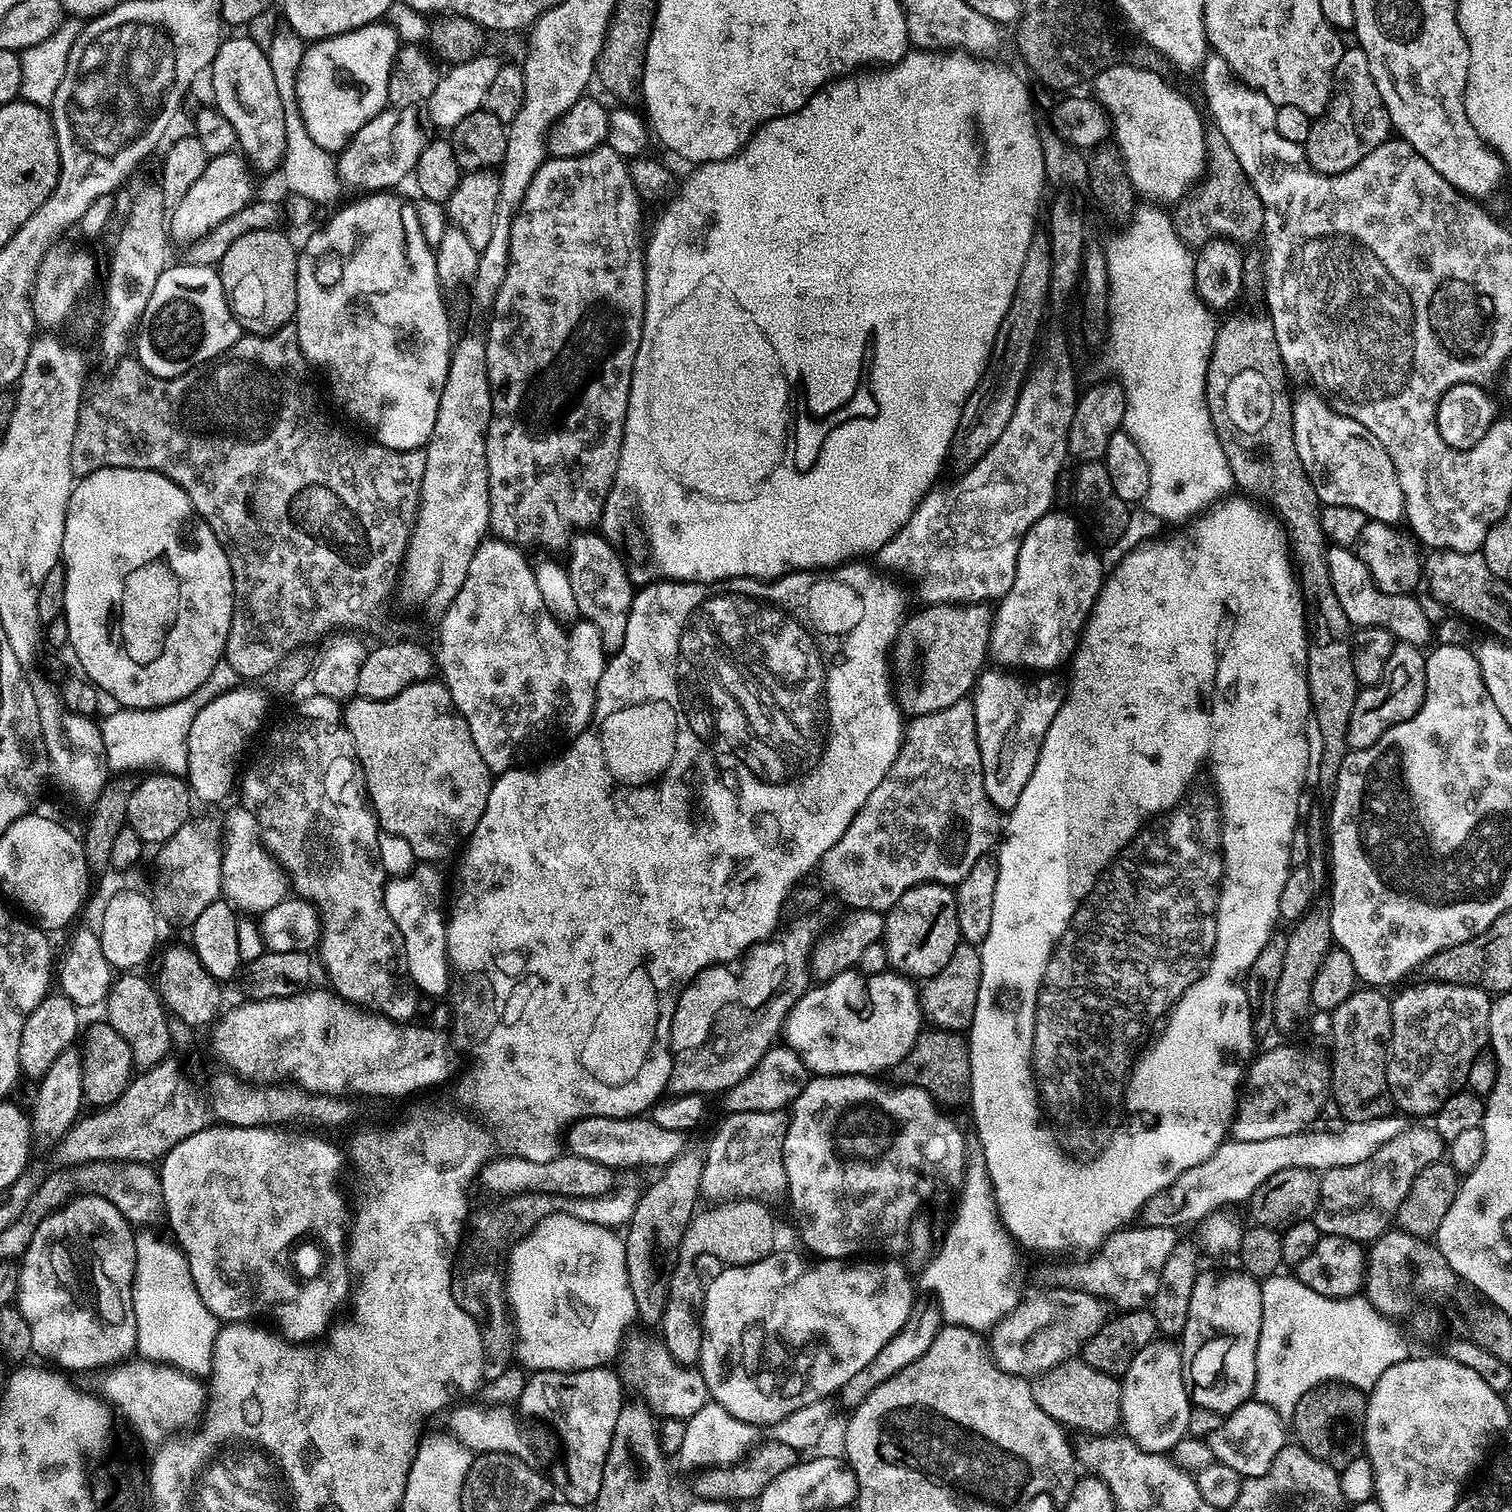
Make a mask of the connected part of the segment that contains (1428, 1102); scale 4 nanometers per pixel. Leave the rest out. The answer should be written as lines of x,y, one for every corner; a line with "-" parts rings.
1423,983
1391,997
1388,1095
1393,1105
1409,1117
1431,1117
1446,1098
1461,1091
1468,1083
1470,1066
1490,1044
1488,1019
1492,1000
1489,993
1461,984

